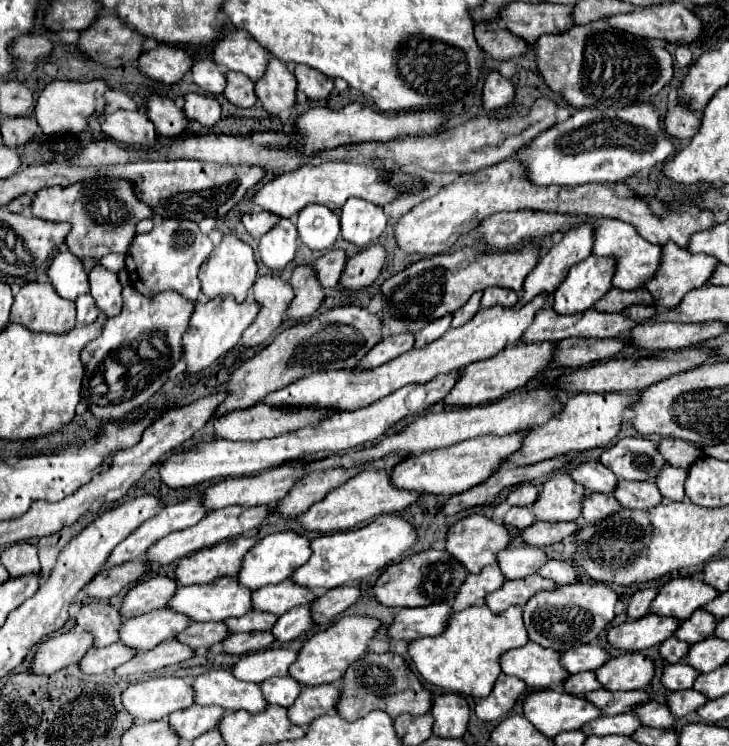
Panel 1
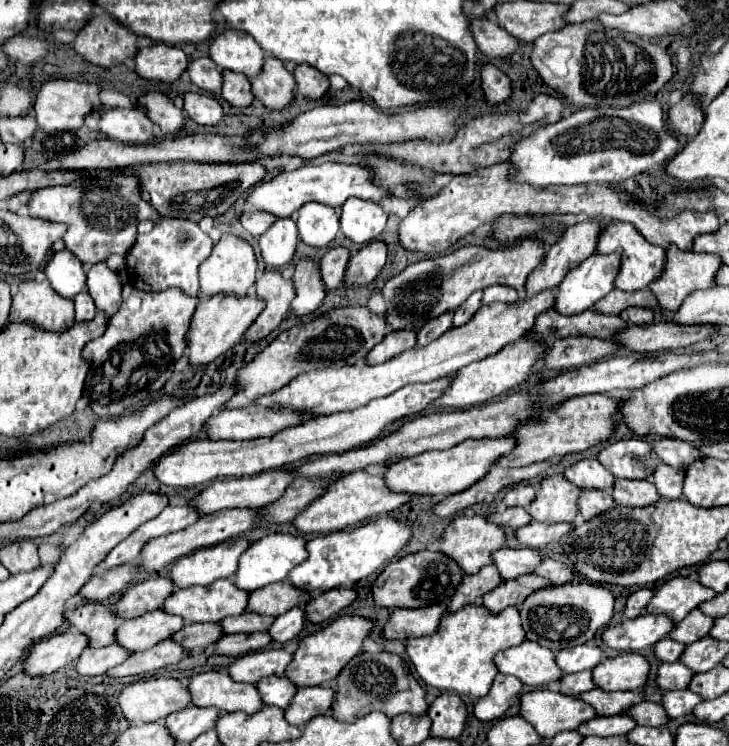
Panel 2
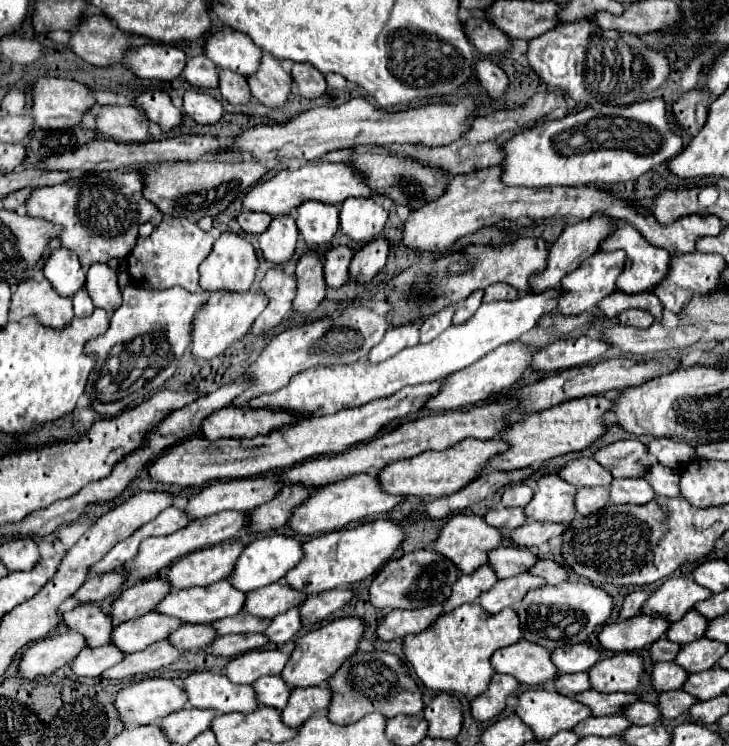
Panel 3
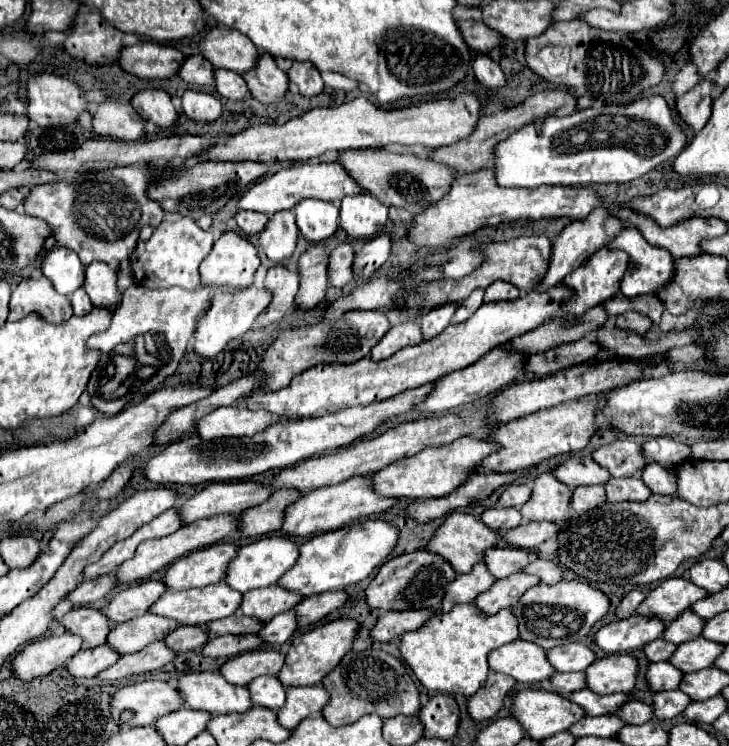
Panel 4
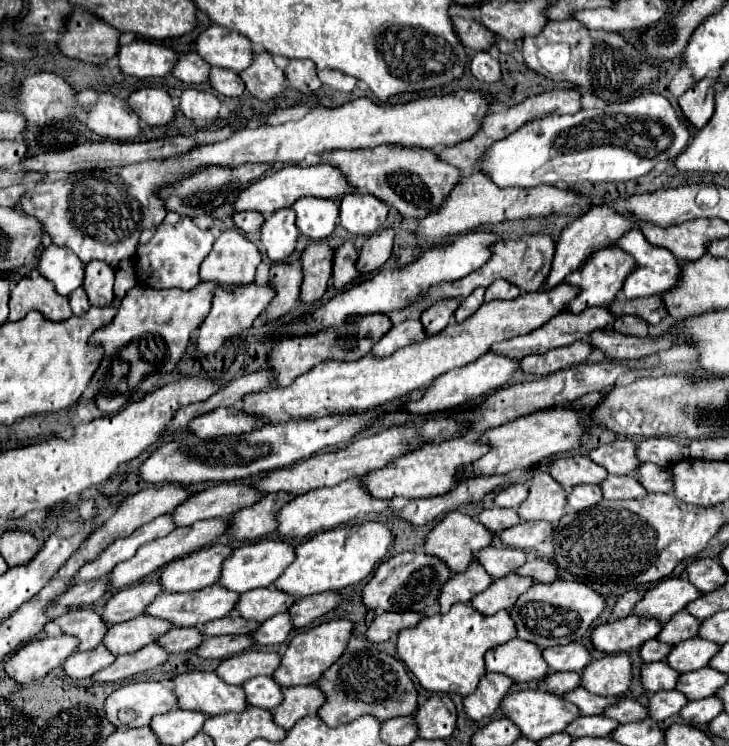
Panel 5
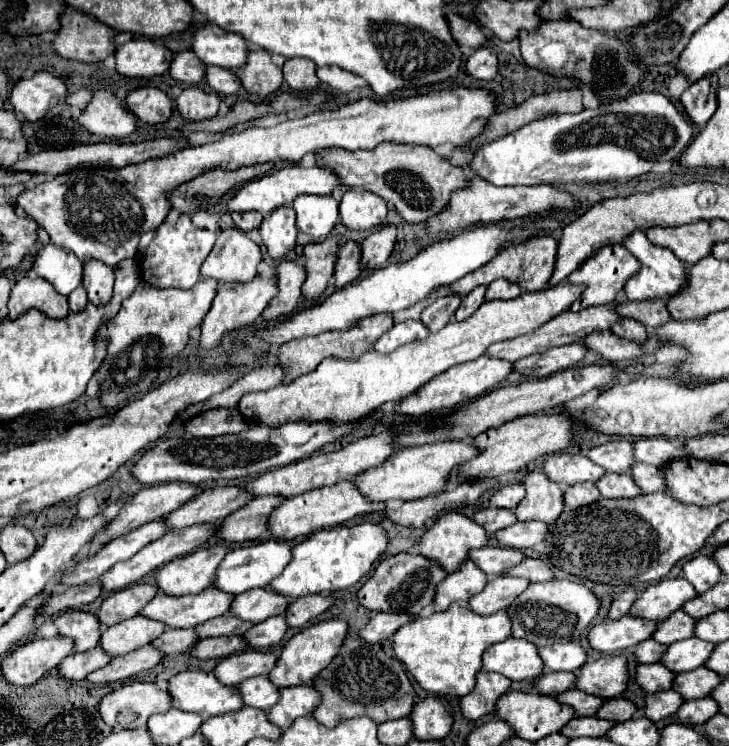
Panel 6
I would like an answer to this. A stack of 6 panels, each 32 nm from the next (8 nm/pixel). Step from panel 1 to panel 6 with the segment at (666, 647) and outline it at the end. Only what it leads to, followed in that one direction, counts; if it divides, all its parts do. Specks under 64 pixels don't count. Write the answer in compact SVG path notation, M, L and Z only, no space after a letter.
M644 640L636 646L636 660L640 664L646 664L646 662L658 662L662 652L664 652L666 646L662 644L656 644L654 640Z

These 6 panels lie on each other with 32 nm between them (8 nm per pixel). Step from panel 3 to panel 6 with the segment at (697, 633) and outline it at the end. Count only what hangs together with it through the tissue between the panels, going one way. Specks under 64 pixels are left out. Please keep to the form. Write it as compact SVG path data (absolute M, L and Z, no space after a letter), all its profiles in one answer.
M676 610L664 622L658 624L656 632L652 634L652 640L656 640L658 644L672 644L690 638L694 624L696 620L692 620L684 610Z

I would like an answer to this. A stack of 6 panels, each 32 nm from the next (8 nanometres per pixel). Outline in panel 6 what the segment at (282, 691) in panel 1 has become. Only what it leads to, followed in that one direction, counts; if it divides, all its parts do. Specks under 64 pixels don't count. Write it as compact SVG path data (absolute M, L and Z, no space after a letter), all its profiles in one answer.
M254 676L238 684L238 692L242 696L244 706L268 710L278 700L278 688L266 676Z

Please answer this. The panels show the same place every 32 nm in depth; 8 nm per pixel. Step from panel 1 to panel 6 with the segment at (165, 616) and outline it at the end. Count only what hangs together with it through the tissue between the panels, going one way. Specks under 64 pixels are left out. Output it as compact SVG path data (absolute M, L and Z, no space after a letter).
M134 616L130 620L124 620L116 626L106 628L100 636L100 646L108 654L112 650L114 654L110 654L110 656L120 656L120 654L128 654L136 648L150 644L164 630L166 628L160 622L154 622L154 620L148 620L148 618L142 618L142 616Z

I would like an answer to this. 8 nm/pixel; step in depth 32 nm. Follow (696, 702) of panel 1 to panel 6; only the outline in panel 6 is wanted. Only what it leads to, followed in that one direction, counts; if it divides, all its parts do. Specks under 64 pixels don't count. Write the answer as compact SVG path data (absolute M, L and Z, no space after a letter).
M672 690L646 694L644 716L646 716L648 720L652 720L652 722L658 722L658 720L662 720L662 718L666 718L666 716L672 716L682 702L684 702L682 696L676 696L676 692L672 692Z

